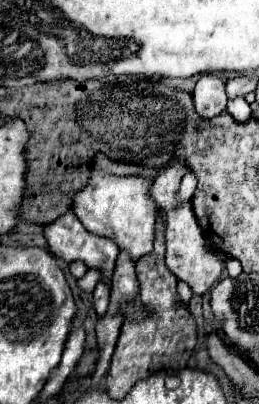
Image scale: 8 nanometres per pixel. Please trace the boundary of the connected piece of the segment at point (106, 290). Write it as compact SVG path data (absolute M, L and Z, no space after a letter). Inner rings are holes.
M101 280L97 284L95 292L93 292L93 302L95 302L95 308L97 308L99 316L103 316L105 310L107 310L107 306L109 306L109 294L111 294L111 286Z

